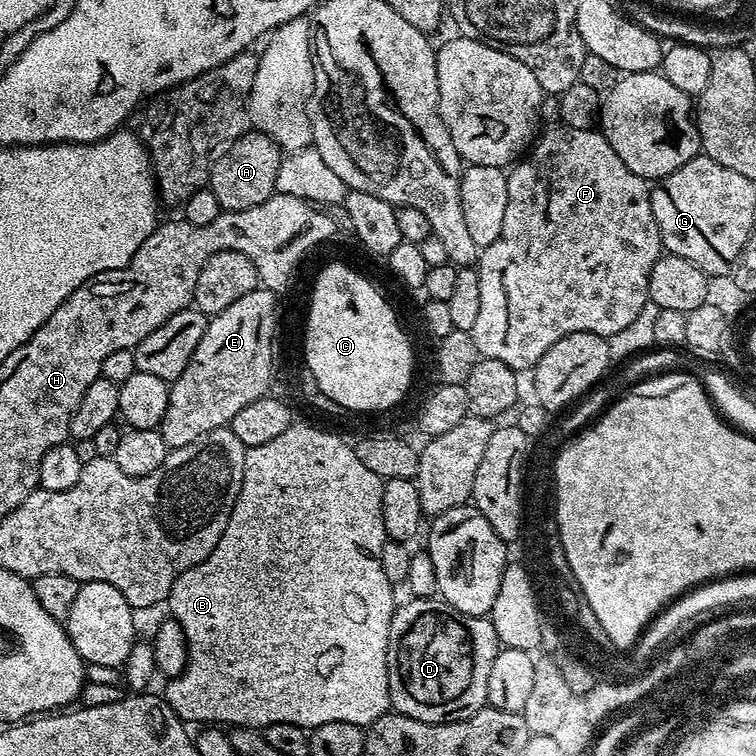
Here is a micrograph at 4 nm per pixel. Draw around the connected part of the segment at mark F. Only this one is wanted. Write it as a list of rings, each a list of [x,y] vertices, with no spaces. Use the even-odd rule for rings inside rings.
[[[557,126],[557,128],[550,129],[544,137],[542,136],[531,145],[527,155],[517,159],[511,165],[508,172],[506,218],[502,218],[502,234],[498,234],[498,238],[493,244],[489,248],[483,249],[478,256],[482,303],[478,309],[480,317],[474,321],[471,331],[474,346],[478,346],[483,359],[506,362],[506,366],[510,366],[518,374],[523,373],[523,368],[525,370],[535,368],[536,363],[542,358],[542,354],[546,354],[546,350],[550,350],[550,346],[554,346],[554,342],[558,342],[558,338],[566,338],[566,334],[589,332],[607,338],[618,334],[618,330],[623,330],[642,311],[642,306],[650,303],[648,298],[650,270],[654,270],[654,262],[658,262],[658,258],[662,254],[658,222],[654,222],[652,190],[649,181],[634,174],[634,170],[630,170],[626,166],[626,162],[622,162],[622,158],[618,158],[618,154],[614,154],[614,146],[610,146],[603,131],[574,130]]]

